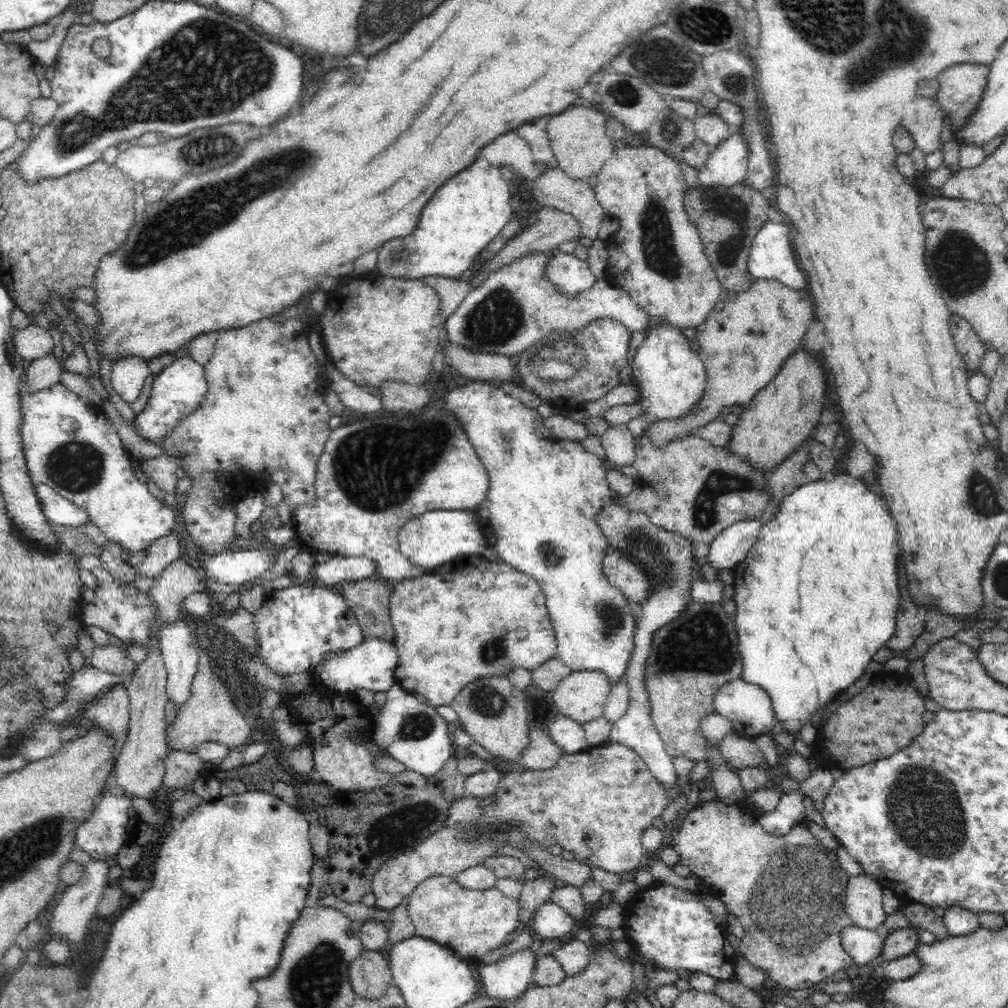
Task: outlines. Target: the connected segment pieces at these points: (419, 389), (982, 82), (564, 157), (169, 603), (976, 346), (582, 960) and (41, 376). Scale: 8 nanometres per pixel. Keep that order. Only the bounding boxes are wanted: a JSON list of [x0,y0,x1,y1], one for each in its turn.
[[380,382,430,412],[938,64,988,132],[546,103,616,180],[148,558,204,623],[950,315,987,371],[551,938,590,978],[23,355,63,396]]

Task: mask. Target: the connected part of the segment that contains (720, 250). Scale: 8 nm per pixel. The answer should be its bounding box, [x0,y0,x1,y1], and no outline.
[684,184,768,293]

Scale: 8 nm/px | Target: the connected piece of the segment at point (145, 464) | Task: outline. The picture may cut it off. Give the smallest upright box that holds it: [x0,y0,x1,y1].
[139,455,182,495]

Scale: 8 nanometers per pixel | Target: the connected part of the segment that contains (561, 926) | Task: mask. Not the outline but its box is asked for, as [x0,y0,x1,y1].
[529,900,574,938]

